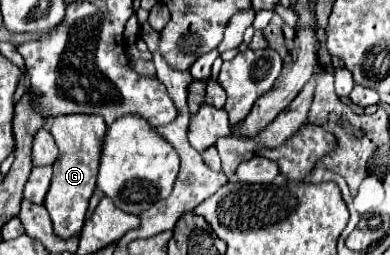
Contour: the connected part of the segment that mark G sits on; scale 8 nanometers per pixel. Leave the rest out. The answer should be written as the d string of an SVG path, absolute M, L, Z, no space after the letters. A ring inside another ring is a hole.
M70 114L70 116L54 118L50 124L50 134L54 136L58 144L60 156L54 162L54 176L52 176L52 184L46 194L44 206L50 212L56 234L60 234L60 238L70 238L70 236L80 234L84 226L88 202L96 188L102 140L106 136L106 124L104 124L104 118L100 116Z

